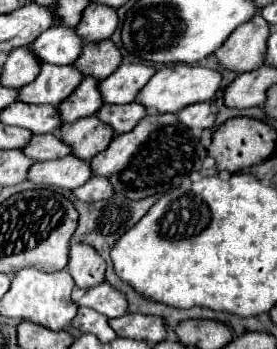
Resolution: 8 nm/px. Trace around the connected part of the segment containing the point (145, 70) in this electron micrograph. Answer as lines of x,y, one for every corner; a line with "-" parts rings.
121,63
115,73
99,83
103,101
125,105
133,103
139,95
139,89
147,85
147,81
155,75
155,67
147,63

